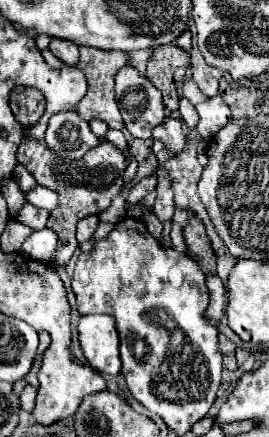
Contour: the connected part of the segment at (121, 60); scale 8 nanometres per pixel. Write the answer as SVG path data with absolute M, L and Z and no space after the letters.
M80 47L80 61L78 61L78 69L84 71L86 79L88 79L88 93L86 97L76 105L76 113L90 121L90 119L100 119L104 121L110 129L122 129L122 117L118 111L118 103L114 99L114 77L116 73L124 67L130 65L130 59L126 53L120 51L96 51L92 47Z

